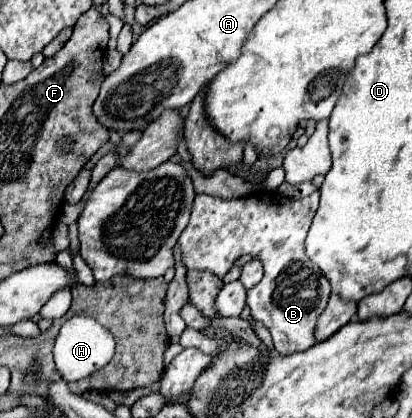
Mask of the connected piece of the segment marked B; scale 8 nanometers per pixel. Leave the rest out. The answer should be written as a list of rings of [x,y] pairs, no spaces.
[[[319,191],[295,201],[283,201],[273,193],[255,193],[229,201],[197,195],[191,221],[177,241],[185,269],[211,271],[223,277],[243,255],[257,257],[263,263],[265,275],[259,285],[247,291],[247,305],[251,307],[253,319],[269,329],[275,349],[281,355],[313,347],[317,315],[321,315],[329,301],[329,281],[305,255],[305,237],[317,207]]]

